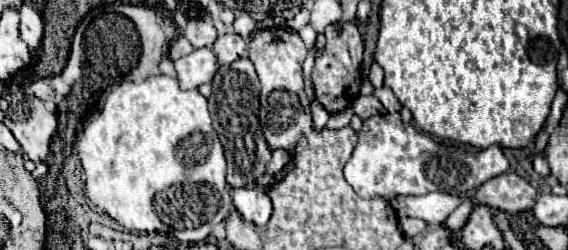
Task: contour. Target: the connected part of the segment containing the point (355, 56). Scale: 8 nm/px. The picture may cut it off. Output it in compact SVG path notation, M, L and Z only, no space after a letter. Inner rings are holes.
M352 22L344 24L340 34L336 32L334 24L326 28L326 50L316 60L316 66L312 72L312 84L316 90L318 102L328 112L338 112L338 110L346 108L356 98L358 86L360 86L358 64L362 62L362 52L364 52L364 44L362 44L362 36L360 36L360 30L356 24L352 24ZM348 86L354 86L354 88L348 88Z

